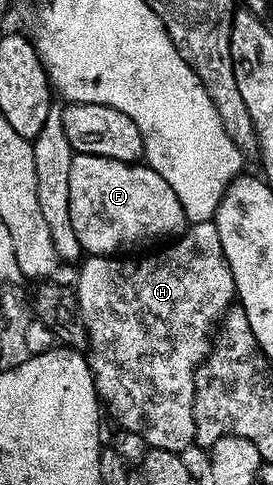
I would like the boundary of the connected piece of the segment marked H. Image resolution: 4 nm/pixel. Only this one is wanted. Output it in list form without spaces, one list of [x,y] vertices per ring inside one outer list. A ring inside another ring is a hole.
[[[214,221],[188,225],[167,245],[171,244],[148,258],[106,254],[84,257],[78,267],[77,297],[79,317],[89,343],[89,370],[95,377],[102,405],[104,402],[115,413],[116,420],[129,433],[148,442],[150,449],[180,455],[185,448],[195,445],[195,373],[211,353],[217,323],[231,309],[237,295]]]

